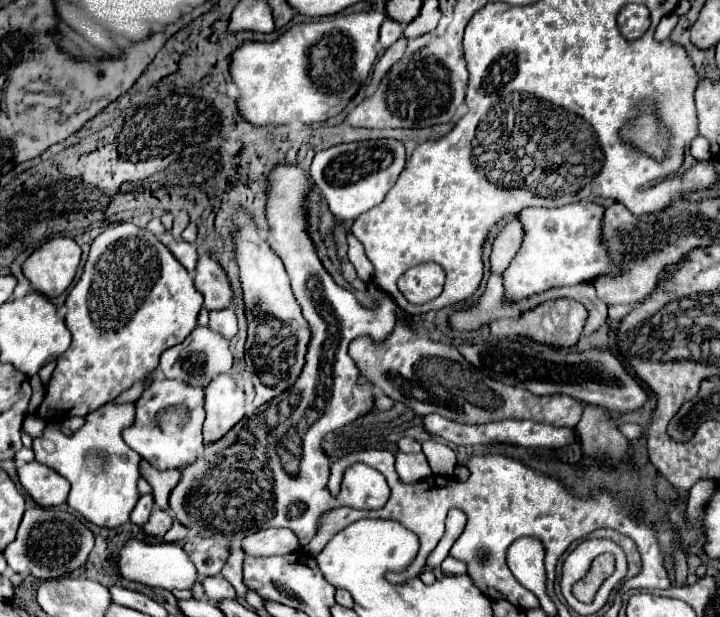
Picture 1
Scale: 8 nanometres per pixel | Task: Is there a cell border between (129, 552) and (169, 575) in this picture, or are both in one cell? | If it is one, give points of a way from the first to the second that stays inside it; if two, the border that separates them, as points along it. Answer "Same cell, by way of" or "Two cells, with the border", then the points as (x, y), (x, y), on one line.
Same cell, by way of (150, 561)

